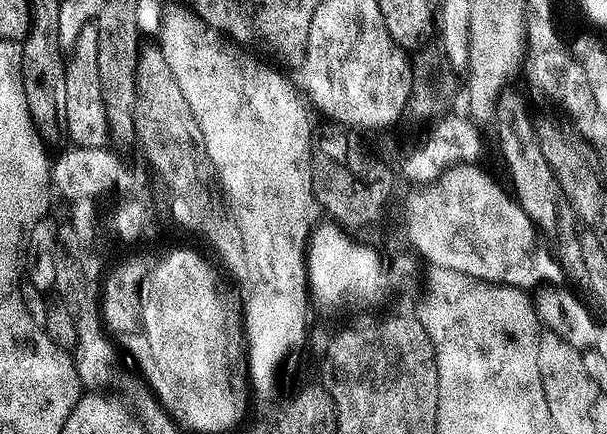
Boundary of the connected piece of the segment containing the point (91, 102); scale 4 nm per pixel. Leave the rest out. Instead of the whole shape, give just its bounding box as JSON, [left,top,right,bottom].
[64,25,109,150]

